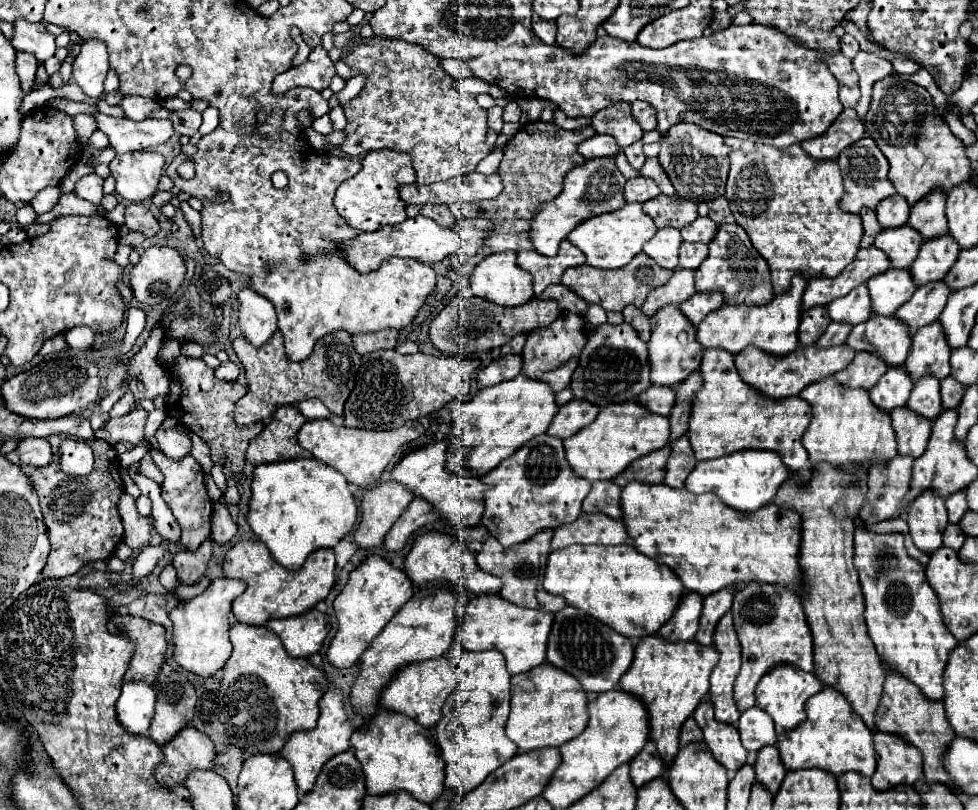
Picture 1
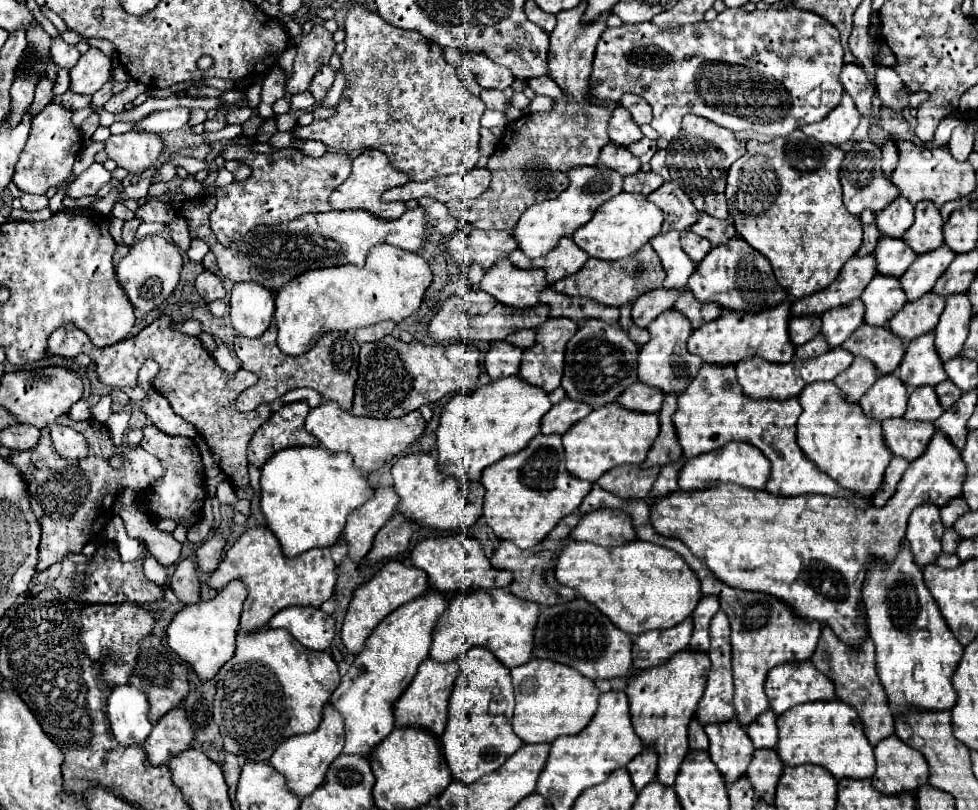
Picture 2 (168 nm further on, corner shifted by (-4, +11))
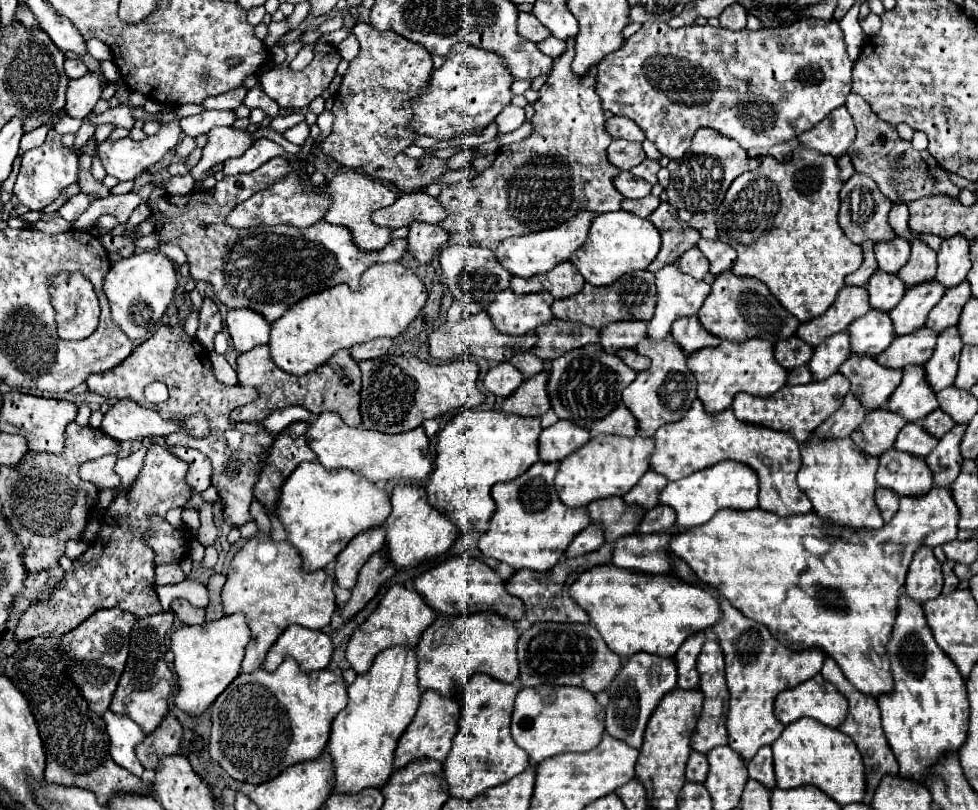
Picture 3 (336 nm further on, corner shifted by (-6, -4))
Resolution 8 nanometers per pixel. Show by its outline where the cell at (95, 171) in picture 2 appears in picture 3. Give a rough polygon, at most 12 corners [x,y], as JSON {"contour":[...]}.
{"contour":[[85,193],[73,195],[59,215],[73,223],[89,205]]}

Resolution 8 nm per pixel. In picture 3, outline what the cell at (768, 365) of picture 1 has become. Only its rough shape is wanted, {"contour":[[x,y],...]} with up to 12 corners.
{"contour":[[849,381],[737,395],[743,423],[791,433],[801,445],[841,407]]}

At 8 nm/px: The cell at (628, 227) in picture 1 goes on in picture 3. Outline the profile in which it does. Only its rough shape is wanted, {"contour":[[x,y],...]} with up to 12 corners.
{"contour":[[619,209],[591,221],[569,261],[607,287],[657,257],[651,221]]}

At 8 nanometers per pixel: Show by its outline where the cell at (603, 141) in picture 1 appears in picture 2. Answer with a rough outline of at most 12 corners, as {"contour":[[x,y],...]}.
{"contour":[[605,144],[601,162],[621,176],[639,172],[641,162],[625,146]]}

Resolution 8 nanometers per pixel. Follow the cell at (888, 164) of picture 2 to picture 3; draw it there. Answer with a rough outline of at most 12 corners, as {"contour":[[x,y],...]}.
{"contour":[[893,205],[889,223],[899,237],[911,243],[907,205]]}

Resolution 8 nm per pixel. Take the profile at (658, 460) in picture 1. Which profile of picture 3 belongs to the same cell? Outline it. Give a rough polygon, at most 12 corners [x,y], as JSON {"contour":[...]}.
{"contour":[[623,499],[587,505],[591,523],[601,525],[605,541],[637,529],[643,511]]}

